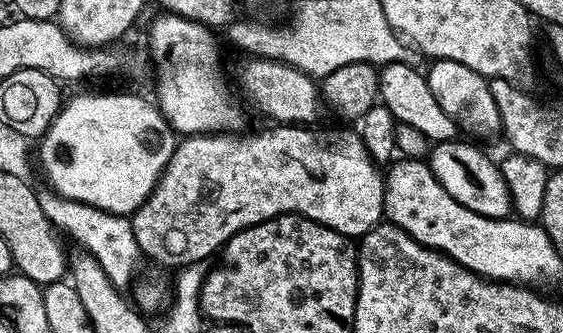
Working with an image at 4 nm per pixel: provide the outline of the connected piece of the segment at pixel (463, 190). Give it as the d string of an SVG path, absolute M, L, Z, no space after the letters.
M454 140L451 142L438 142L430 149L427 159L431 172L463 208L471 208L479 216L488 218L508 218L513 209L513 201L509 195L507 184L501 175L500 165L492 162L483 151L480 145L472 141Z

